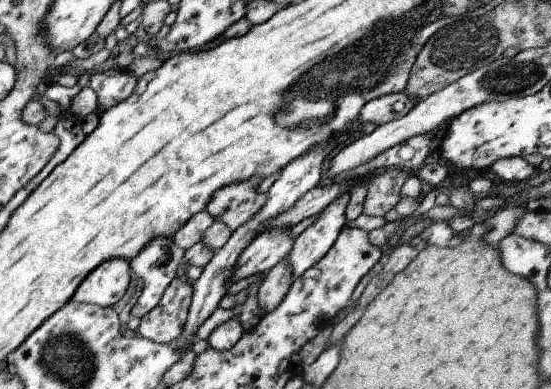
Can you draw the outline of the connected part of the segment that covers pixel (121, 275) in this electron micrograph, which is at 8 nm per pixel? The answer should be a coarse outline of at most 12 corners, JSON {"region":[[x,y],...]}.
{"region":[[107,260],[72,300],[112,307],[132,279],[130,262]]}

